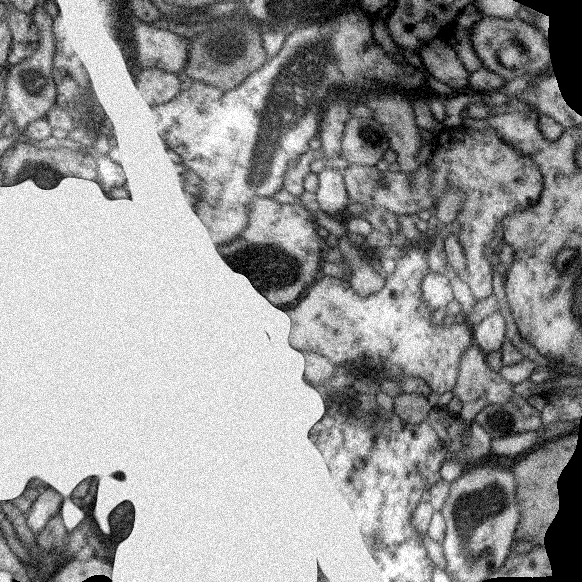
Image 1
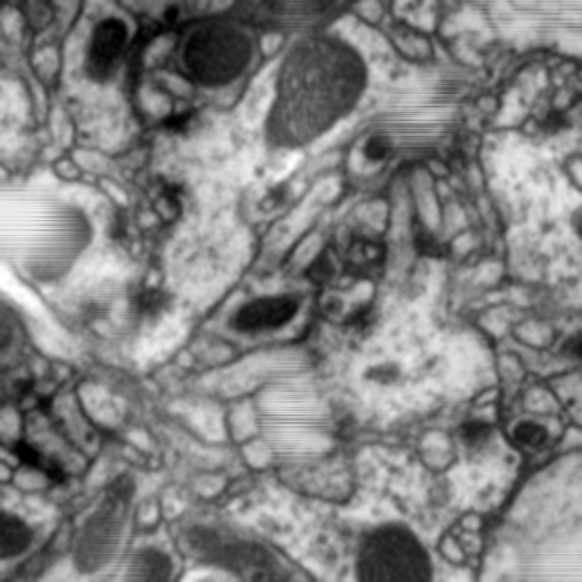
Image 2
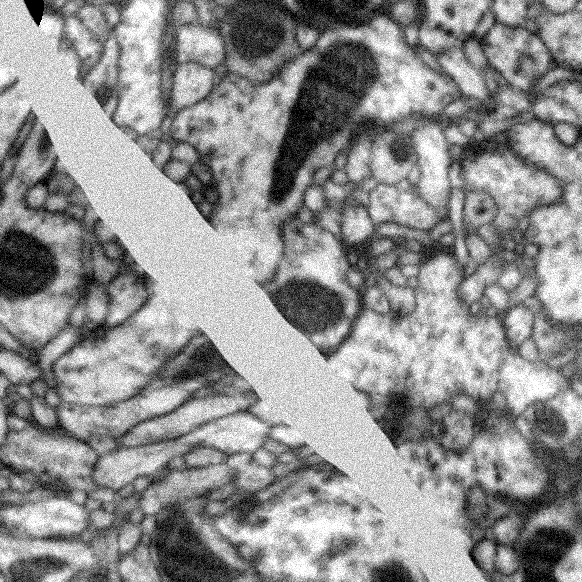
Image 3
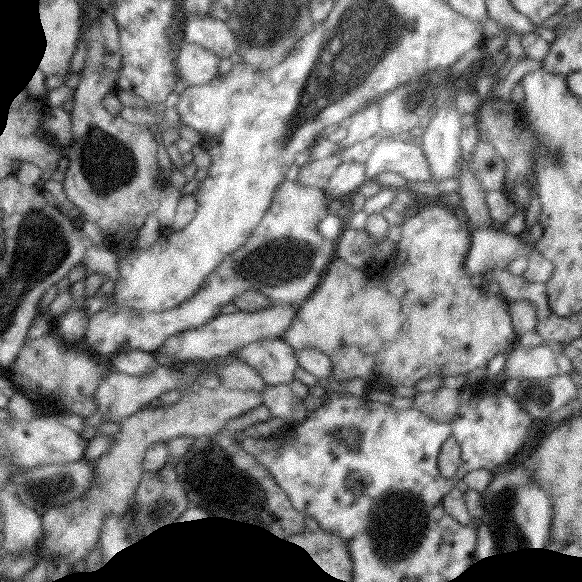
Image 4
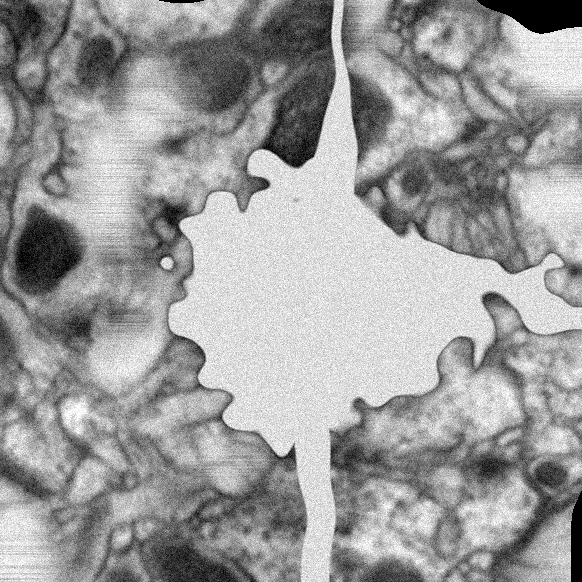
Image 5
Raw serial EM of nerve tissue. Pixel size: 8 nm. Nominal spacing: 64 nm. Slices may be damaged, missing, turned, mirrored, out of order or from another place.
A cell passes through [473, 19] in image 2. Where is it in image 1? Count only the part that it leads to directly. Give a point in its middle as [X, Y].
[493, 34]

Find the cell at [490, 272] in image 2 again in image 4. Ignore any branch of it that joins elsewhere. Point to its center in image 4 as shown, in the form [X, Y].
[493, 250]

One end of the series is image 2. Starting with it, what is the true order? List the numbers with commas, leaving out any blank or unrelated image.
2, 5, 4, 3, 1

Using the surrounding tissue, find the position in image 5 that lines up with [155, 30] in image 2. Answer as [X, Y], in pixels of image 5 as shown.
[144, 50]

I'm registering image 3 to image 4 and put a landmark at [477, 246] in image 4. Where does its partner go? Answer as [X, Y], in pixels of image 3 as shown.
[475, 270]

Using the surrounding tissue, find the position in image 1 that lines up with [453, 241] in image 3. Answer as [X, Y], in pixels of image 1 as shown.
[429, 229]

